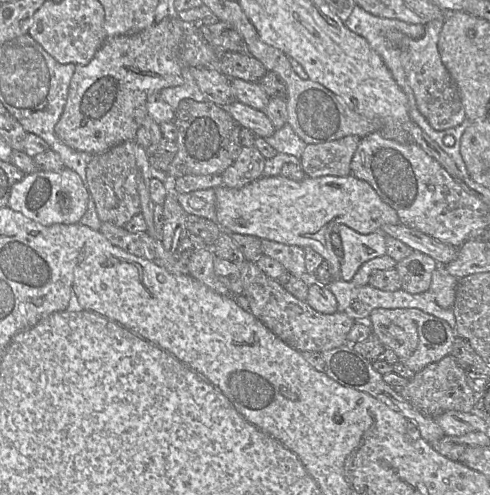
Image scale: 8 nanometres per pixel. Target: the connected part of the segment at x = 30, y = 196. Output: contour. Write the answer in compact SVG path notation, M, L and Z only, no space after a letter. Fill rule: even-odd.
M69 168L58 172L36 171L26 174L11 189L8 207L44 226L54 224L76 224L85 214L88 205L89 186L85 187L81 177Z

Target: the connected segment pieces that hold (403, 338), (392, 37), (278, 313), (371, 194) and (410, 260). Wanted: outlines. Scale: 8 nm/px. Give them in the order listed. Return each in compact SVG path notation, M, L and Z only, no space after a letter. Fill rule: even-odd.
M376 308L371 312L369 321L372 333L397 355L400 363L415 373L451 354L455 339L454 329L445 320L420 309Z
M439 18L425 24L424 34L419 39L413 39L399 31L385 33L387 46L400 52L400 60L419 112L437 131L454 128L467 119L456 83L443 65L438 52L438 40L444 20L445 18Z
M243 259L235 264L241 273L242 295L249 301L250 312L287 345L299 352L324 352L347 343L347 335L355 321L345 312L317 312L306 301L286 291L276 279L266 275L255 262Z
M352 174L342 177L327 175L311 178L306 176L300 181L294 181L281 175L262 176L241 188L228 188L221 185L213 189L215 189L217 223L223 228L223 231L256 236L260 239L302 248L310 247L328 263L332 281L340 279L341 264L331 243L331 234L336 231L339 224L345 224L360 234L370 234L380 232L380 228L385 224L401 223L397 212L381 200L372 186Z
M413 251L395 266L401 278L401 289L411 294L428 291L437 266L438 263L429 255Z

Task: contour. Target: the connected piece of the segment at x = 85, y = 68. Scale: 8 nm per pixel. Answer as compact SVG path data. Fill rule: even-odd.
M177 16L167 17L138 34L107 38L88 65L76 65L64 111L55 125L56 136L71 148L94 155L118 144L135 141L138 129L148 116L148 98L165 88L183 84L181 49L184 25Z

